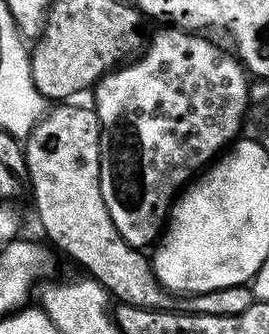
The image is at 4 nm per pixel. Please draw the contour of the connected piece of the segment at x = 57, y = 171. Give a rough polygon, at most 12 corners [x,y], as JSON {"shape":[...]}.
{"shape":[[55,105],[23,143],[43,231],[112,300],[236,315],[250,286],[165,290],[101,197],[99,118]]}

